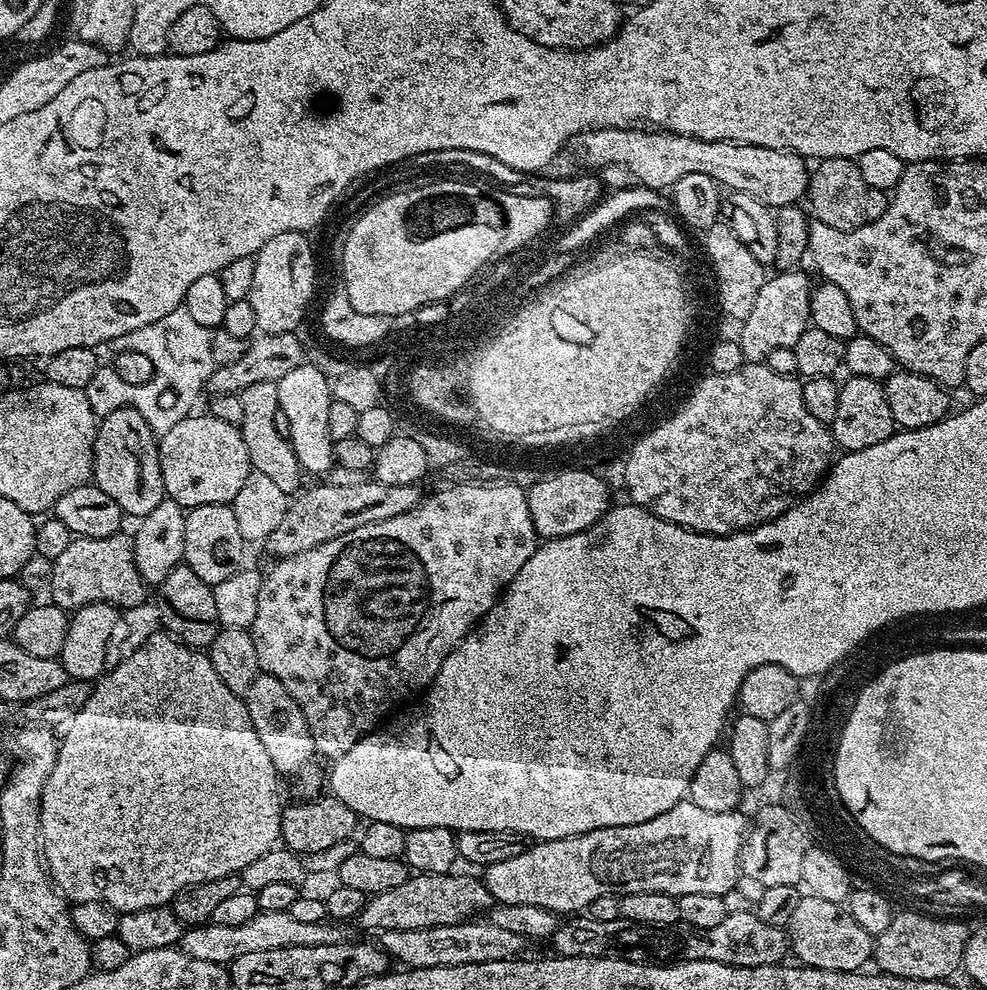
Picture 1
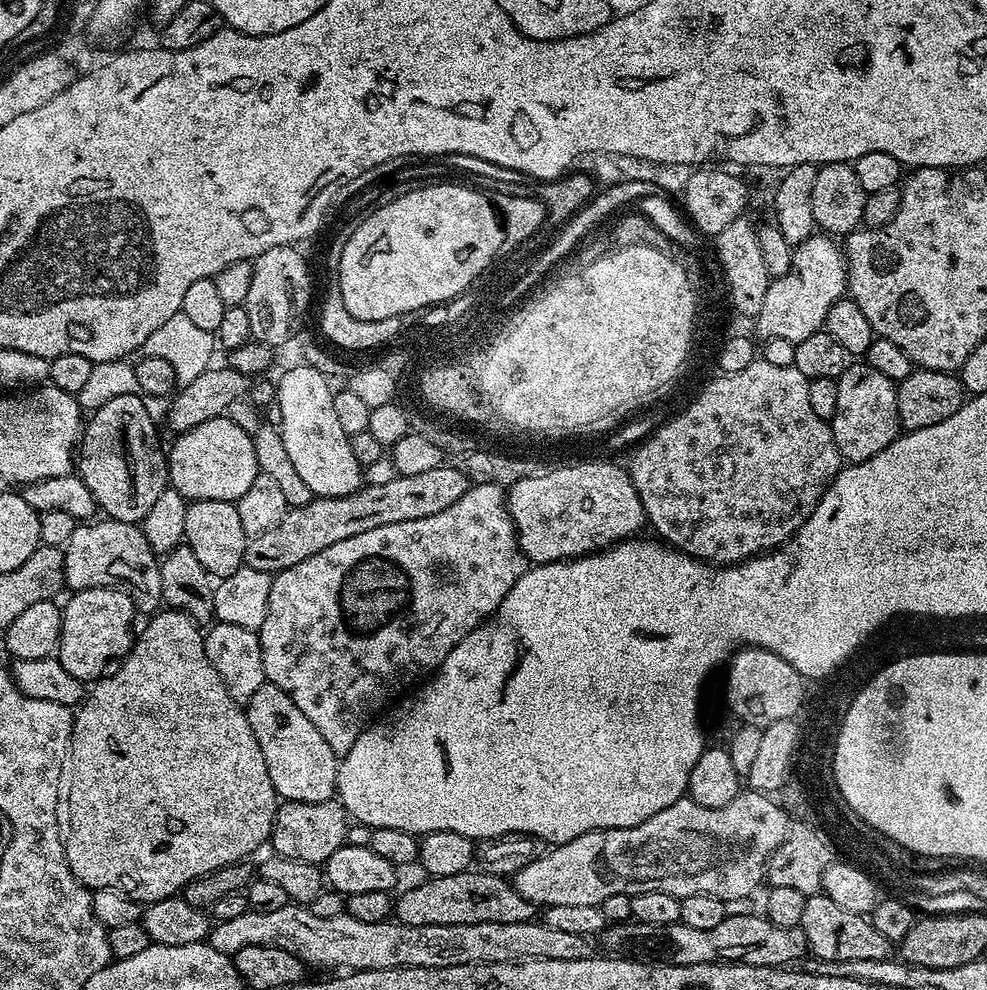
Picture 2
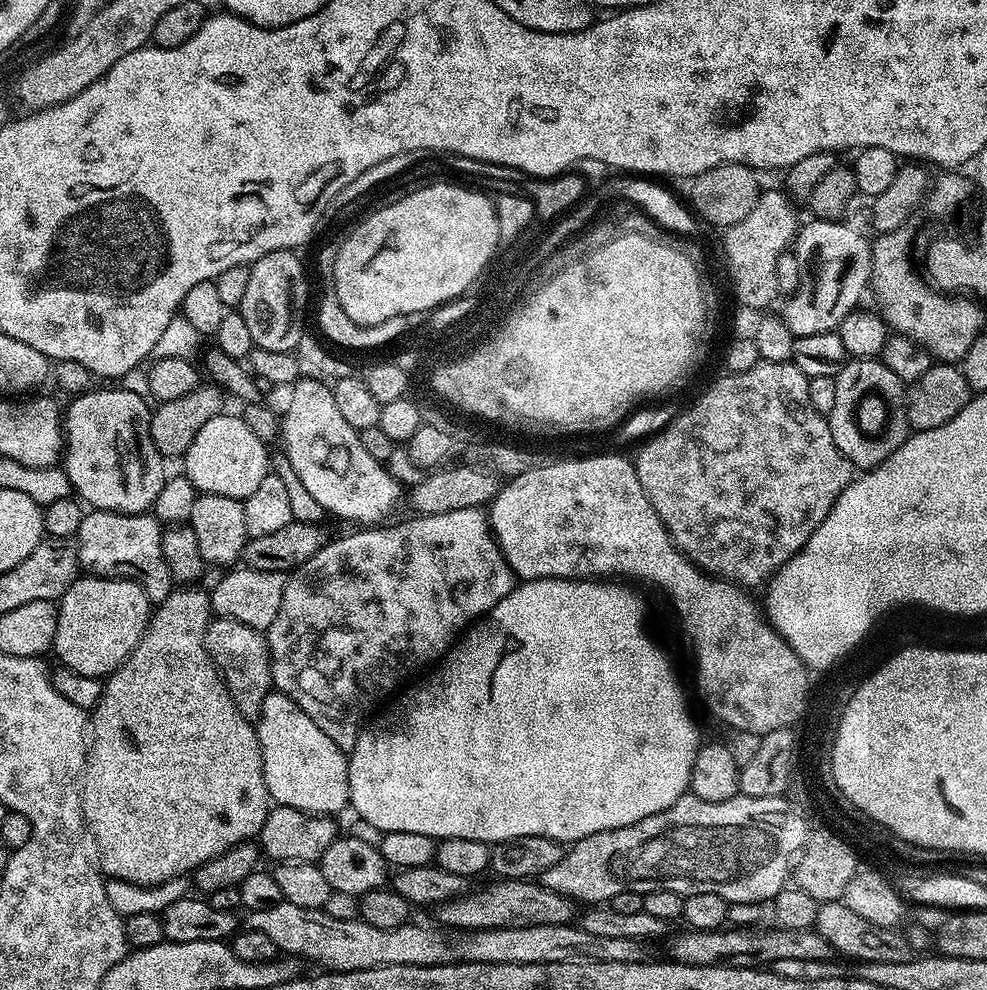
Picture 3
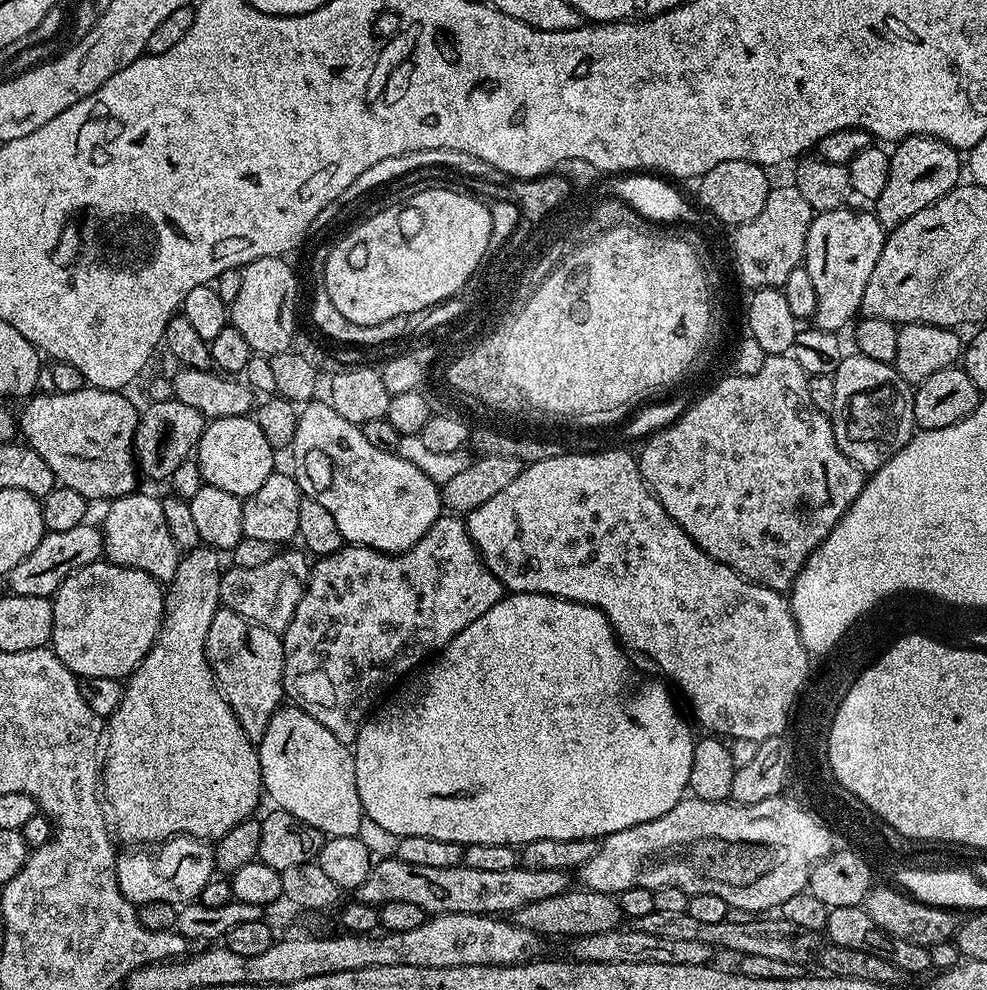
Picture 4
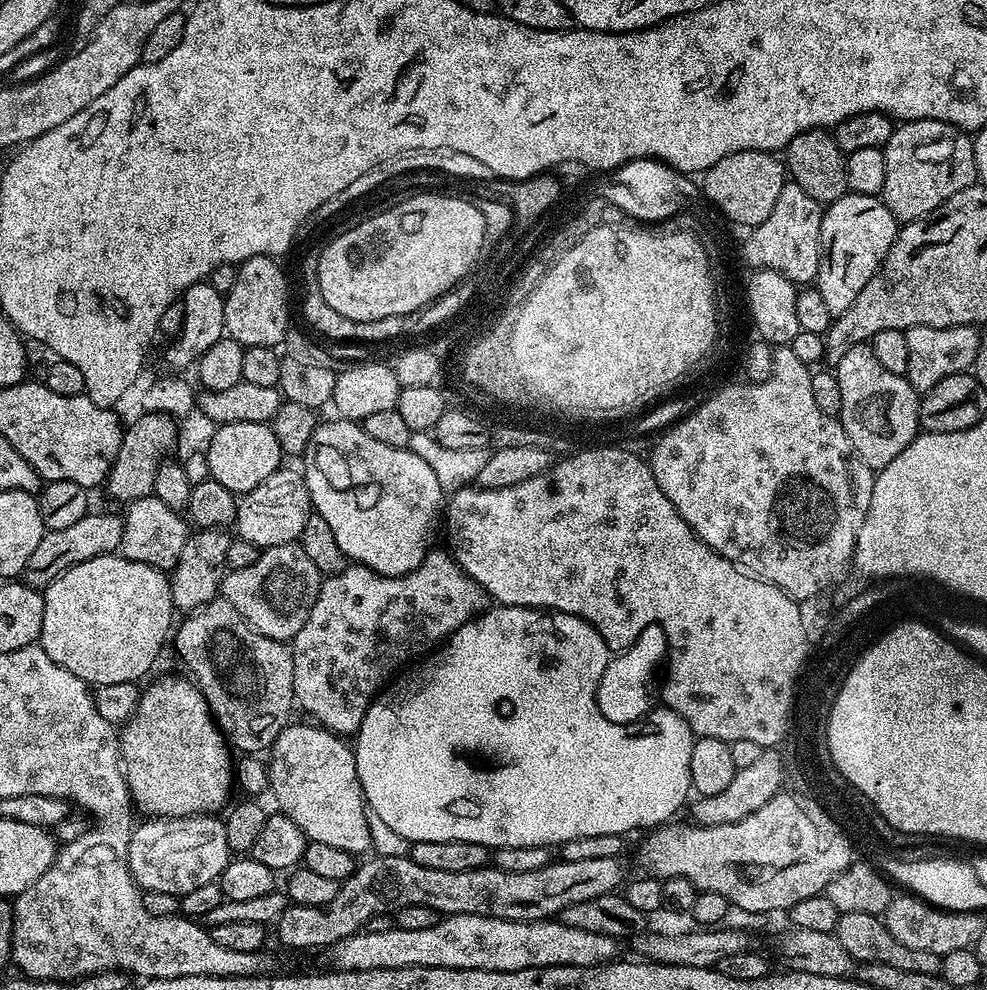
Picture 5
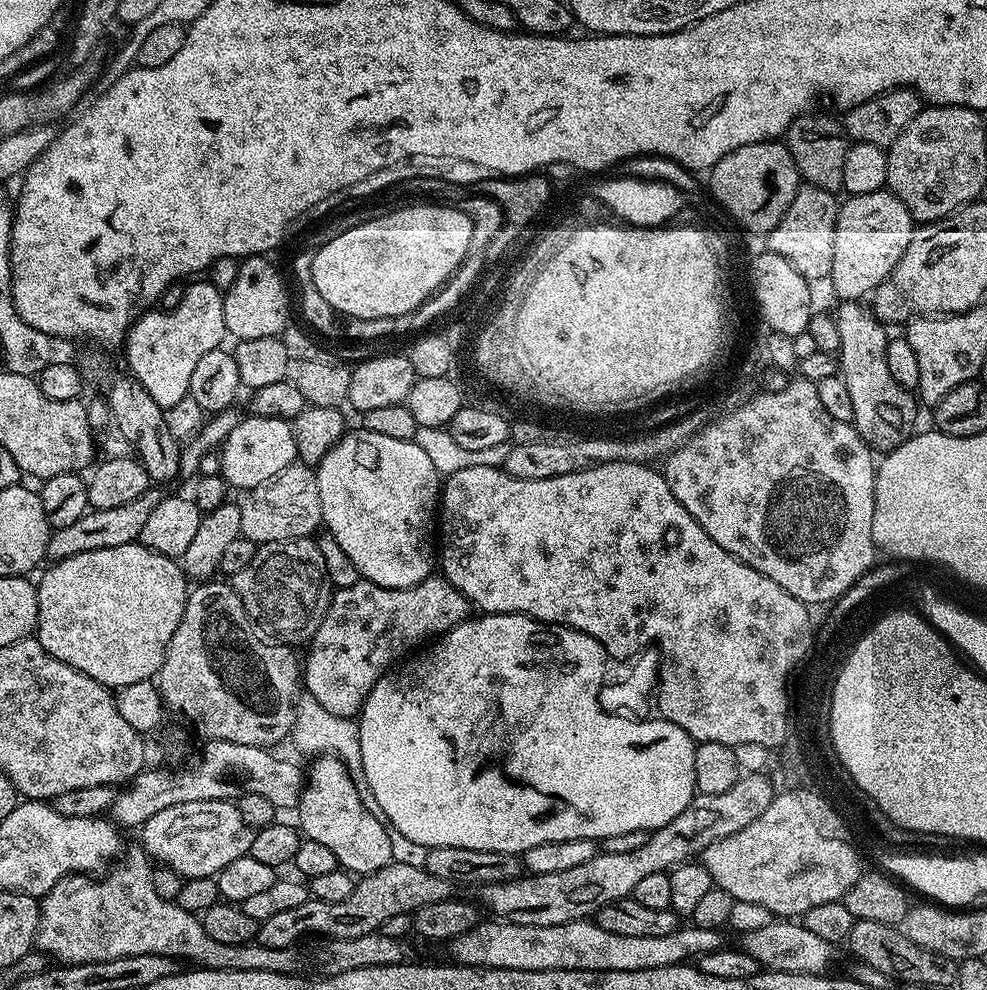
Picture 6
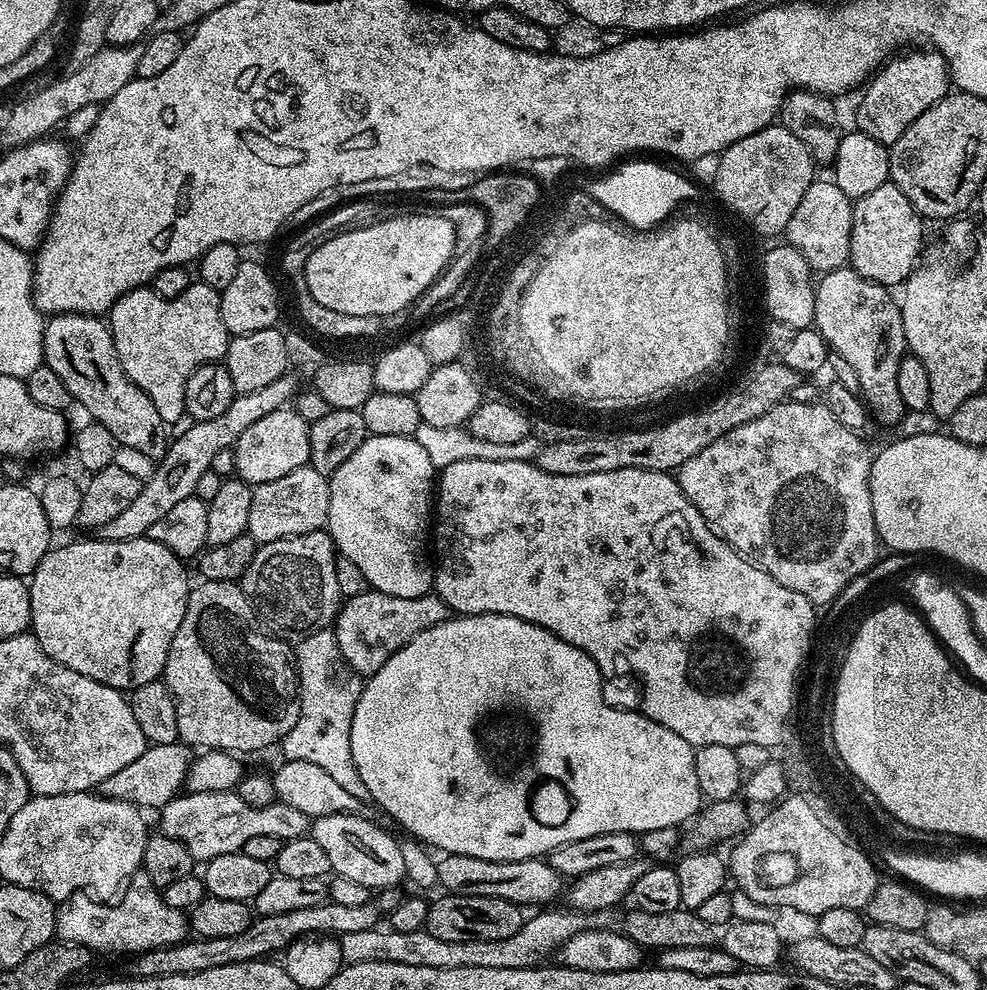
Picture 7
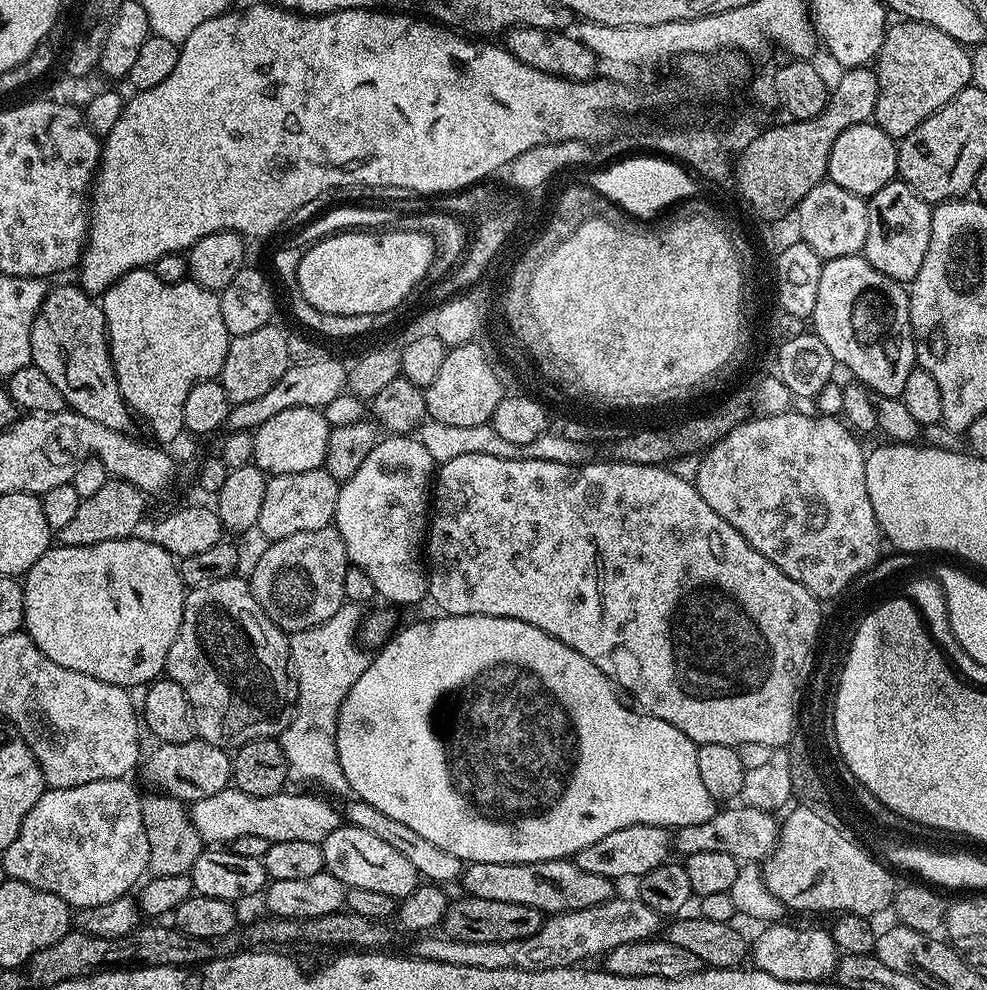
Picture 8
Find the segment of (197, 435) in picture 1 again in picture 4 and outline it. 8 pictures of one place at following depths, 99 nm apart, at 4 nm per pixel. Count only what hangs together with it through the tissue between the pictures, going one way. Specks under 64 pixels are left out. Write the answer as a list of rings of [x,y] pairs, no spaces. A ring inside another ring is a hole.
[[[251,415],[207,421],[194,453],[205,484],[218,486],[218,490],[230,490],[230,494],[241,498],[254,494],[254,490],[258,490],[258,486],[272,476],[277,467],[276,456],[277,453],[270,442],[266,442],[262,429]]]

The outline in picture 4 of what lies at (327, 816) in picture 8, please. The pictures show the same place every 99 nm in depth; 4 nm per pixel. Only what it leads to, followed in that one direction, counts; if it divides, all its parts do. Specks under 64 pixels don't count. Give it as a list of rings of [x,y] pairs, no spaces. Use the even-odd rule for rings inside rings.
[[[171,836],[169,840],[151,850],[124,851],[121,851],[116,858],[118,890],[122,890],[124,897],[137,906],[146,902],[170,902],[183,906],[199,901],[206,882],[213,880],[216,872],[216,854],[213,845],[209,841],[199,840],[197,836]]]

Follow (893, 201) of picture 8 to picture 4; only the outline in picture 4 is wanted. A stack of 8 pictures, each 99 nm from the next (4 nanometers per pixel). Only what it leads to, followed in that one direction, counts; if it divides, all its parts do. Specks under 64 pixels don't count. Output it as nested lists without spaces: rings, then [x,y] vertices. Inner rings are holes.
[[[845,206],[838,210],[813,215],[812,225],[806,234],[806,250],[802,267],[810,274],[818,297],[814,317],[815,327],[838,332],[842,328],[849,327],[857,319],[862,294],[866,294],[866,282],[870,282],[870,274],[874,274],[874,262],[878,262],[878,254],[882,254],[885,235],[886,229],[878,222],[875,211],[872,210],[855,212],[852,206]]]

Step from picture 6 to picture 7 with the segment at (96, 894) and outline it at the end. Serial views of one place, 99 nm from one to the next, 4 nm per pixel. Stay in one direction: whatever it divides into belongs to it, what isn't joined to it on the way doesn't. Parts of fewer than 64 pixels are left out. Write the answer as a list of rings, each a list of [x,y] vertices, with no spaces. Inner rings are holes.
[[[143,870],[135,872],[127,888],[115,902],[97,900],[88,894],[77,894],[59,901],[56,909],[56,936],[78,946],[86,946],[93,954],[100,952],[149,952],[181,944],[189,935],[190,920],[185,913],[166,906],[161,889],[150,882]]]

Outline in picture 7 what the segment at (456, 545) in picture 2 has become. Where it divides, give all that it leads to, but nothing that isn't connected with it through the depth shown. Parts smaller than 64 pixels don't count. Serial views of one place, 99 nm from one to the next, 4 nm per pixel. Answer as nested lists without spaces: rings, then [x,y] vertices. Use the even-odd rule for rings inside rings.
[[[369,590],[349,596],[341,603],[334,621],[340,659],[347,667],[349,664],[353,668],[353,673],[361,672],[356,674],[367,678],[377,672],[399,648],[406,646],[410,638],[422,634],[422,630],[430,626],[438,626],[449,616],[450,609],[435,594],[418,598],[394,598],[390,594]]]

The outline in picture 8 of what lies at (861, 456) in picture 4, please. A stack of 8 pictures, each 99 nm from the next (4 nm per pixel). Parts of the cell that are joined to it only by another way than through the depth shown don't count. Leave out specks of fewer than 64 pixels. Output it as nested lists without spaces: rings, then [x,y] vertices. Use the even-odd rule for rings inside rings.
[[[863,255],[825,260],[823,265],[822,278],[818,278],[818,302],[814,302],[810,317],[815,336],[826,342],[826,350],[830,350],[837,365],[841,369],[849,368],[868,392],[900,397],[906,378],[918,364],[916,340],[912,337],[910,322],[909,289],[901,281],[882,274],[882,270],[874,270]]]

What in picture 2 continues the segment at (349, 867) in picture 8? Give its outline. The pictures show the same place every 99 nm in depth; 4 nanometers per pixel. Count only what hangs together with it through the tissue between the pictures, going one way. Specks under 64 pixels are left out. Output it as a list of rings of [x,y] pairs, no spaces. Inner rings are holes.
[[[265,682],[246,705],[250,730],[262,746],[270,782],[281,801],[326,802],[336,796],[338,758],[330,750],[330,742],[318,734],[318,726],[294,706],[294,702],[278,686]]]

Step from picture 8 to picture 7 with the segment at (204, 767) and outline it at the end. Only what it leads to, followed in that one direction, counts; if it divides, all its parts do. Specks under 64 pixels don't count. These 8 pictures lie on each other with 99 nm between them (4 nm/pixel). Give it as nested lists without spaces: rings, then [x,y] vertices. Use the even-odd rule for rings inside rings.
[[[183,742],[145,747],[144,752],[138,754],[138,758],[134,758],[134,762],[128,763],[123,770],[118,770],[118,774],[110,774],[106,782],[99,784],[99,795],[130,802],[141,810],[159,810],[181,795],[182,789],[187,785],[193,759],[193,749]]]

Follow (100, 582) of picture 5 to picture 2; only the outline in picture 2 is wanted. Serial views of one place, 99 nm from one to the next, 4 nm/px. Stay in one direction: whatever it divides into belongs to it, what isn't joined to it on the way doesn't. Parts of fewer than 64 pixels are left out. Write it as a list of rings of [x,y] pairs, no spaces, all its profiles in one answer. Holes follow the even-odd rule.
[[[91,588],[69,597],[62,604],[58,659],[74,678],[92,682],[105,675],[113,662],[127,656],[134,643],[132,619],[137,619],[138,613],[131,596],[120,588]]]

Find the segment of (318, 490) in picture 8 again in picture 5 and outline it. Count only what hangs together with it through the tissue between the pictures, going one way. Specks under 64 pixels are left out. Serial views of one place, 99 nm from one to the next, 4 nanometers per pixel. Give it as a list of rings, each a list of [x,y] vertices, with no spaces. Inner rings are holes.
[[[282,466],[266,482],[258,482],[254,490],[243,493],[236,506],[236,522],[234,532],[237,537],[246,542],[254,542],[261,550],[295,544],[302,534],[302,526],[314,514],[312,499],[303,475],[288,466]]]

